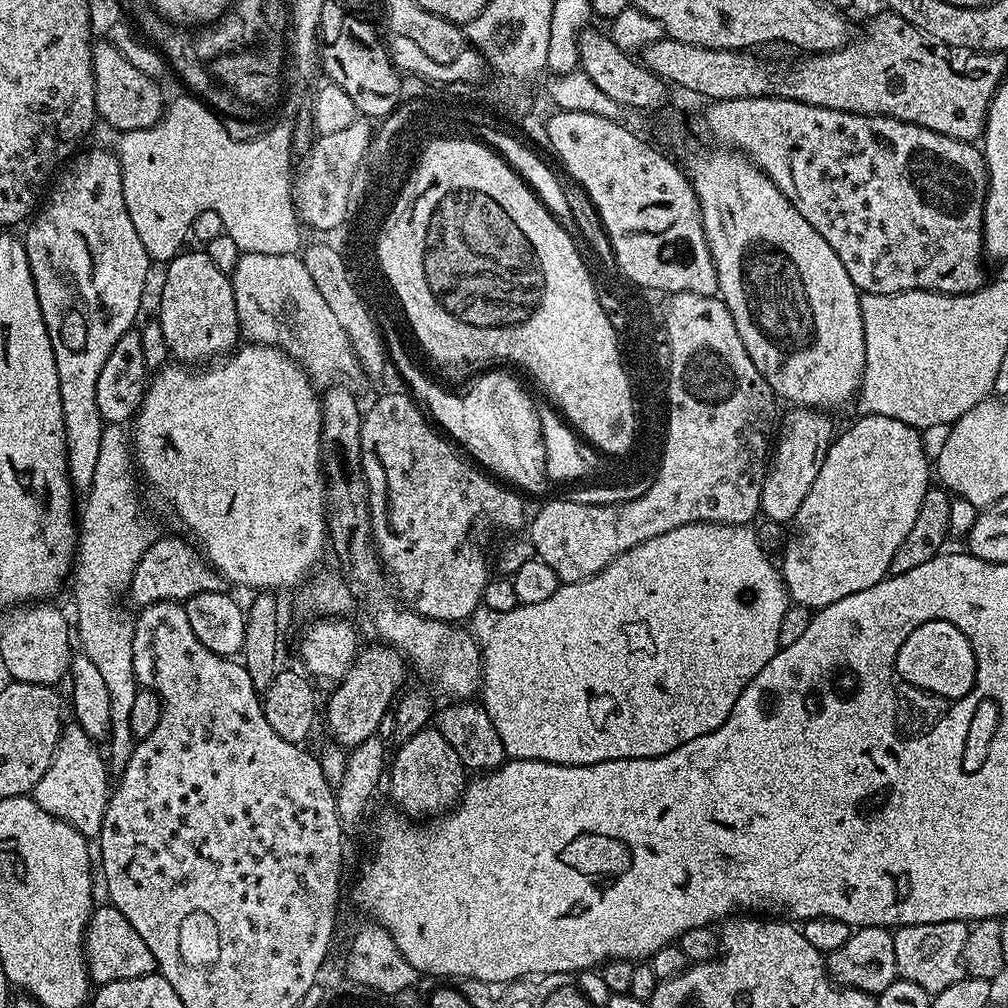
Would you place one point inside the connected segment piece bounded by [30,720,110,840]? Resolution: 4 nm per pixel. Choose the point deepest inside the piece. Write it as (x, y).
(74, 788)

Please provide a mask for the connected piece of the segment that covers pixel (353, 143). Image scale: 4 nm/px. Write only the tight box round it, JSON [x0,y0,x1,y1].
[292,118,373,232]

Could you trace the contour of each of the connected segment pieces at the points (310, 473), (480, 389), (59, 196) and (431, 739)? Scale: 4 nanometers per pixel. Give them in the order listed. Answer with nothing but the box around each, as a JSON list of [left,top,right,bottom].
[[130,342,329,590],[391,354,550,494],[22,148,150,490],[386,726,466,818]]

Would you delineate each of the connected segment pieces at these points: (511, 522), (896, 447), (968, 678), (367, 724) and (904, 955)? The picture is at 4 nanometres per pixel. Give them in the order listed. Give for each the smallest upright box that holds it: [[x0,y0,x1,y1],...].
[[362,392,525,622],[778,415,930,610],[893,619,976,702],[328,643,406,750],[892,920,969,994]]

